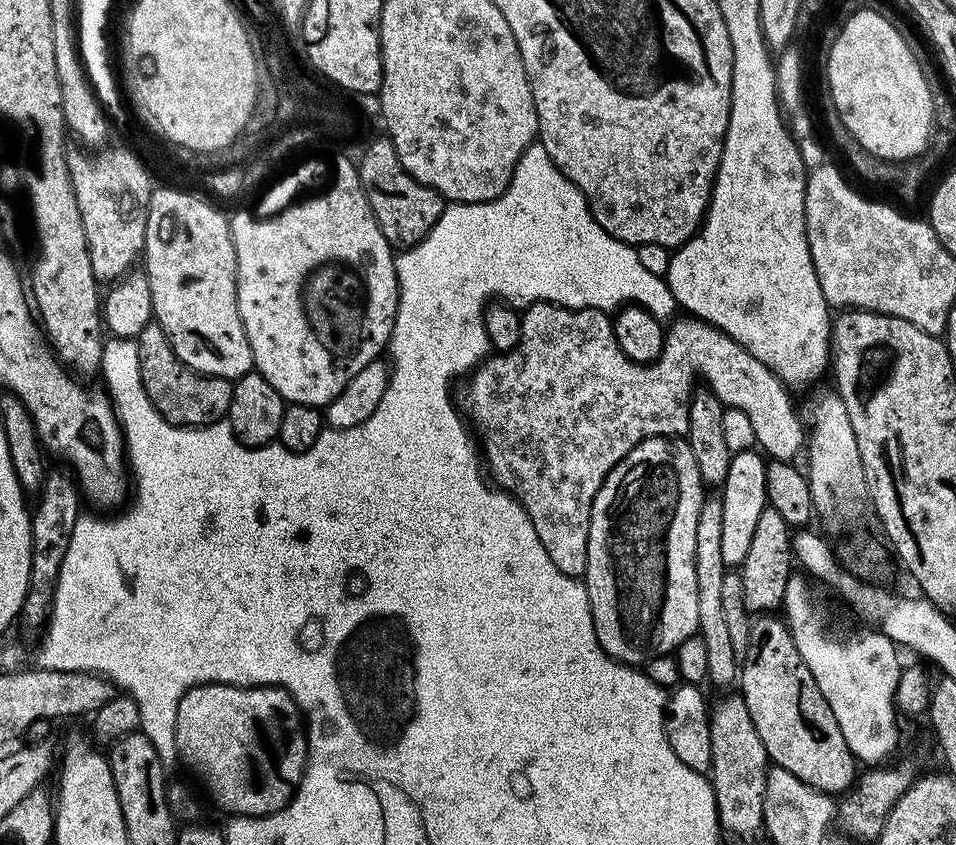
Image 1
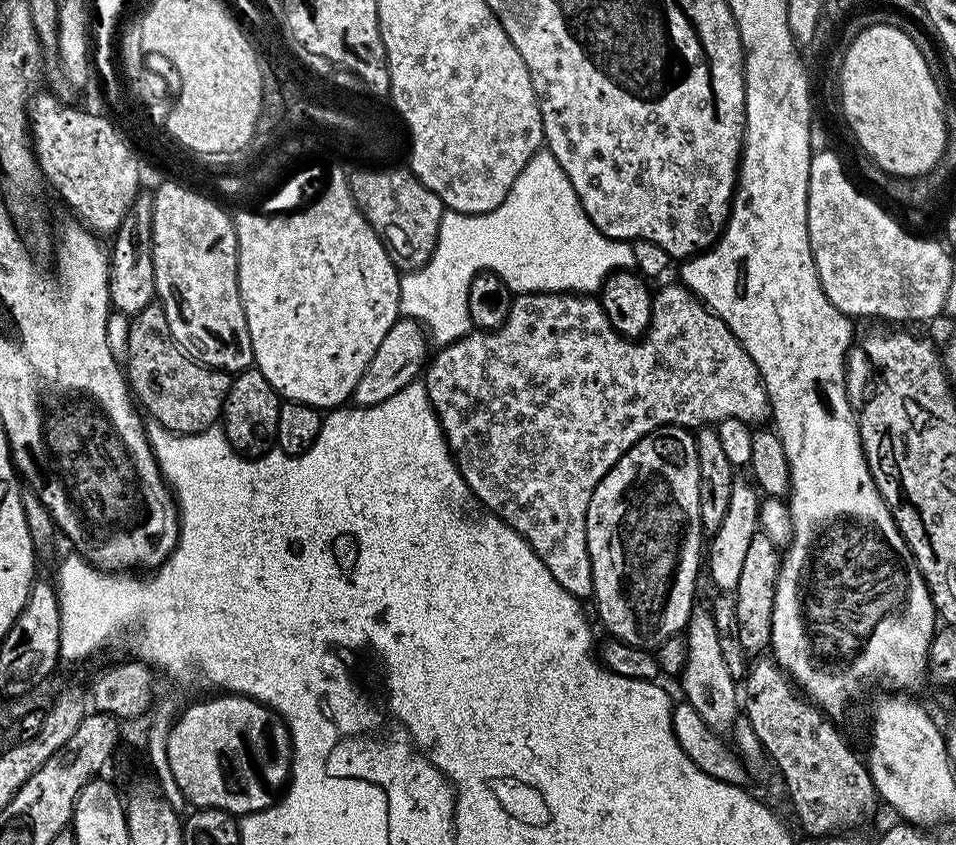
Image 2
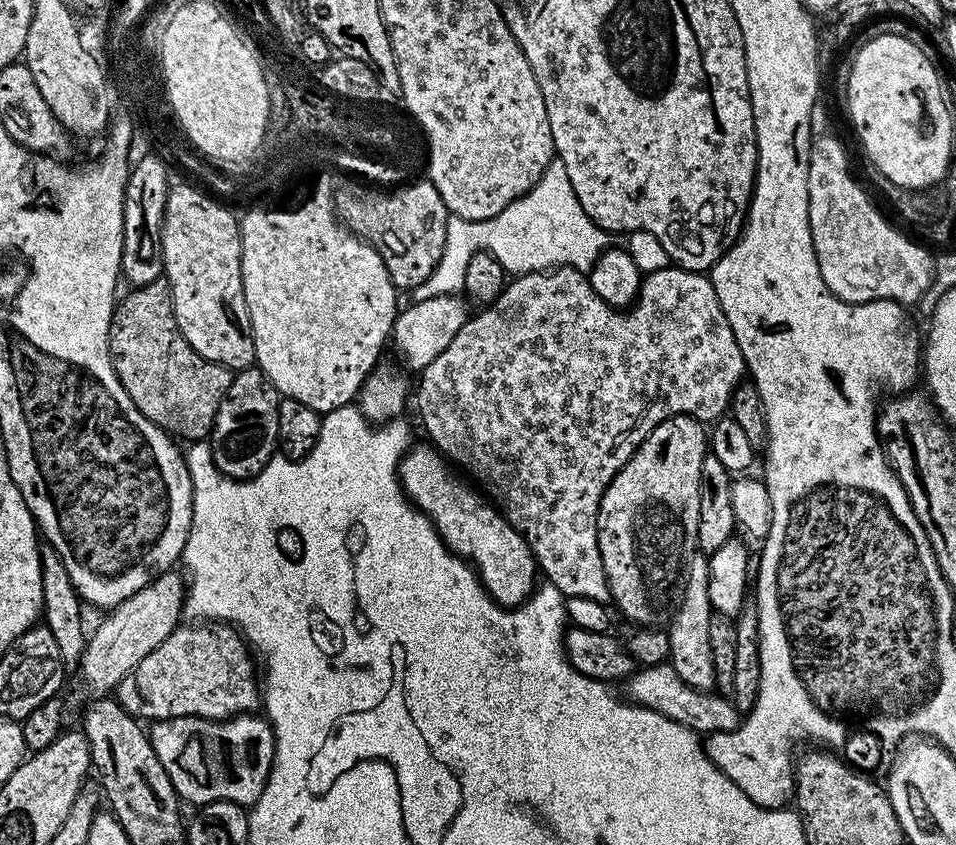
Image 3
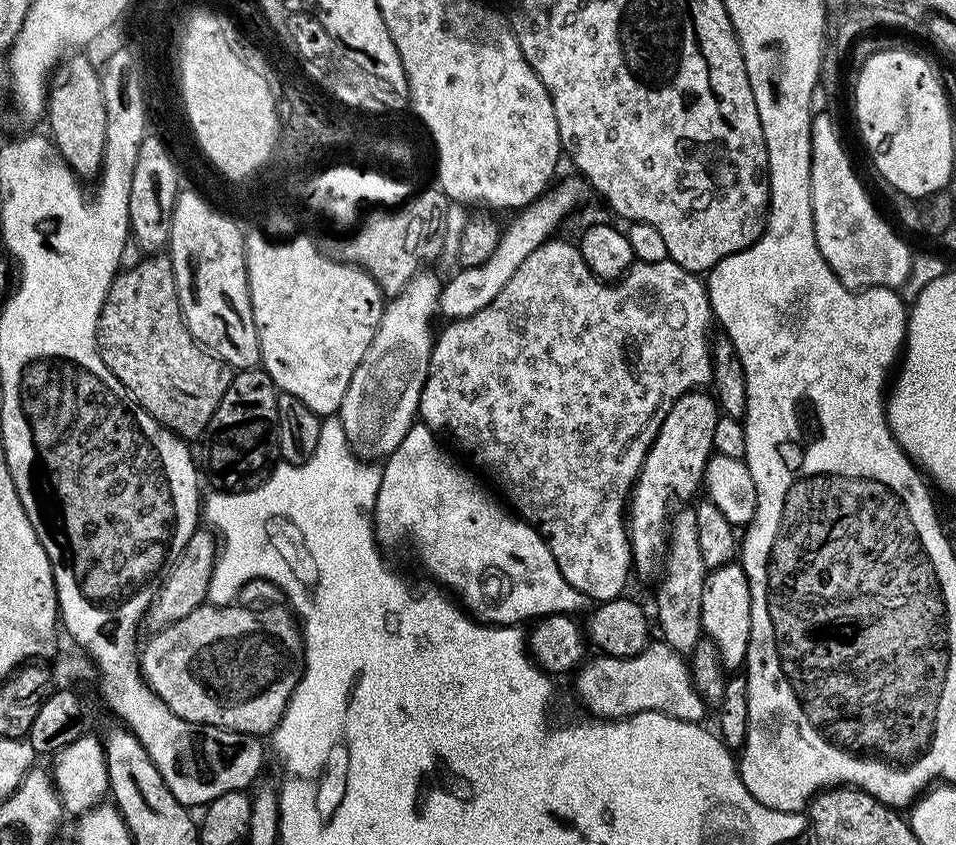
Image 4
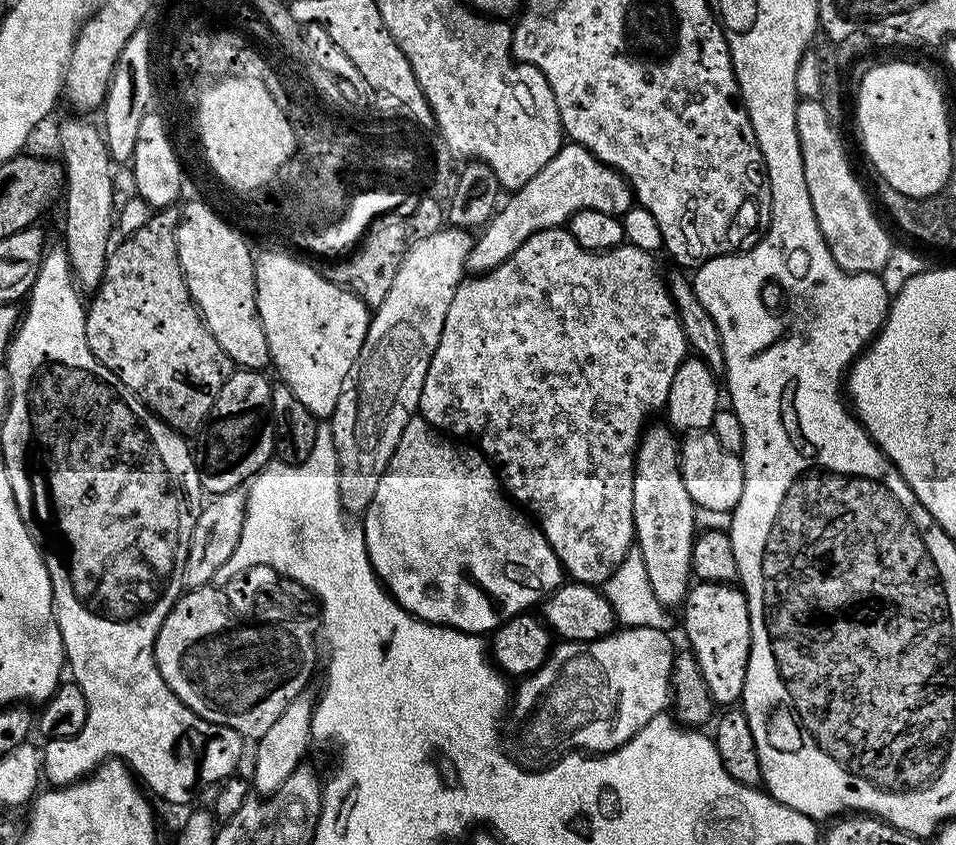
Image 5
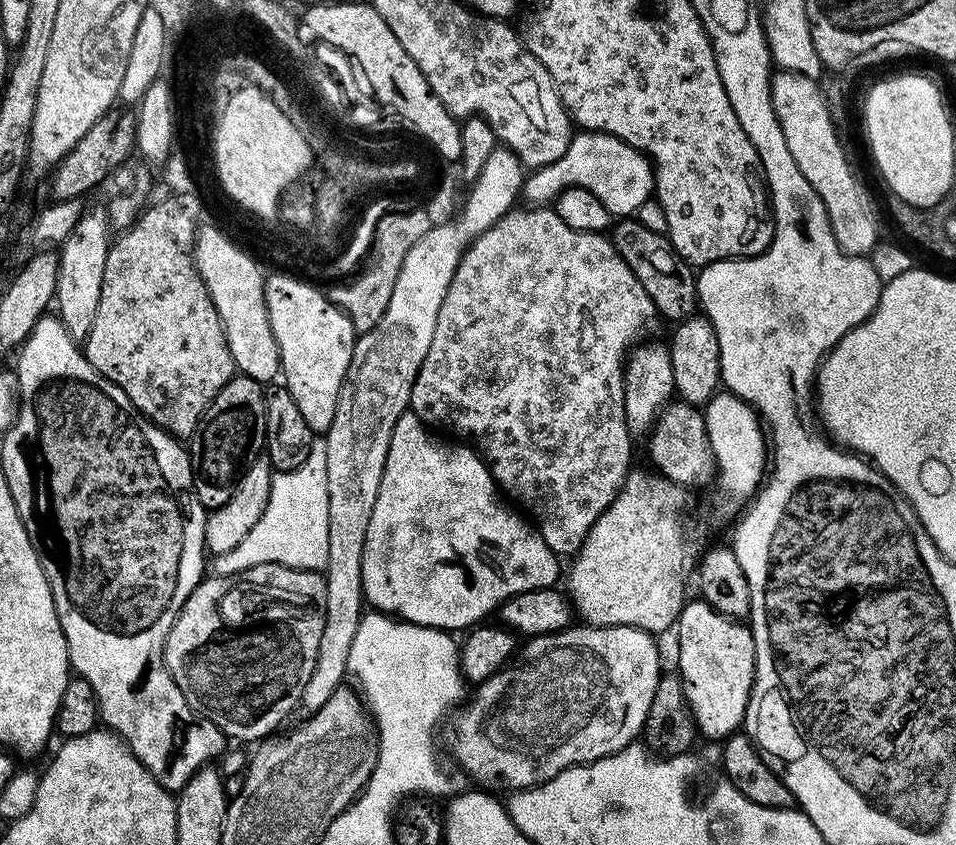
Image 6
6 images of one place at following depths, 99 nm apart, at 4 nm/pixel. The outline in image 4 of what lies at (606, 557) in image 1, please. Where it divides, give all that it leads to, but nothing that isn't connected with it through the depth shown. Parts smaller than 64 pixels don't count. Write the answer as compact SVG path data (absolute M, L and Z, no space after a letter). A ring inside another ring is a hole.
M697 390L679 396L674 406L670 406L670 414L666 414L656 441L637 471L636 483L632 485L626 505L626 527L628 541L632 544L632 567L635 575L644 580L655 581L661 575L666 521L673 511L672 503L675 500L688 502L696 487L697 490L701 487L704 468L714 452L714 426L718 426L721 415L715 399L707 391Z

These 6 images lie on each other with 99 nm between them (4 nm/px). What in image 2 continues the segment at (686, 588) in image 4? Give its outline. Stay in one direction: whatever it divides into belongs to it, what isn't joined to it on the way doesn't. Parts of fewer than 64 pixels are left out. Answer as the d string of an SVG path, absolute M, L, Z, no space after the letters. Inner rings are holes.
M693 607L688 626L683 633L684 641L688 644L686 650L686 666L684 673L679 676L678 684L684 691L683 699L690 706L694 706L694 710L702 718L702 722L706 722L706 726L710 726L710 730L714 730L717 734L728 734L733 731L735 720L742 712L742 700L738 695L738 681L730 674L730 669L726 667L726 661L722 654L722 645L718 643L718 626L714 626L714 618L711 611L707 607Z

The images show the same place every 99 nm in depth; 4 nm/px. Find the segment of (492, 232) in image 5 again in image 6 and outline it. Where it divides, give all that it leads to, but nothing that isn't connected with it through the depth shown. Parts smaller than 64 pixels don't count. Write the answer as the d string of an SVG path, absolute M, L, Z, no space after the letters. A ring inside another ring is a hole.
M580 130L573 135L566 154L562 154L562 158L558 158L558 162L547 164L527 173L522 196L525 201L528 199L527 203L529 205L548 206L555 201L556 197L565 188L585 188L590 190L590 194L594 194L594 198L598 198L598 202L602 202L602 206L606 206L606 210L610 210L613 217L628 218L635 214L653 195L654 168L650 163L649 157L641 149L630 147L626 141L605 132L585 132Z

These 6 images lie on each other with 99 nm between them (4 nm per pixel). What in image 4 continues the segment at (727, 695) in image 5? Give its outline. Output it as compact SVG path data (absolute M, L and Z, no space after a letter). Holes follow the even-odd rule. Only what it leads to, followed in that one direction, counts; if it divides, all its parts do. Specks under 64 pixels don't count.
M733 562L721 568L711 569L705 575L702 586L702 610L700 611L702 632L707 639L714 642L725 669L740 670L745 667L750 642L751 605L752 595L743 564Z

